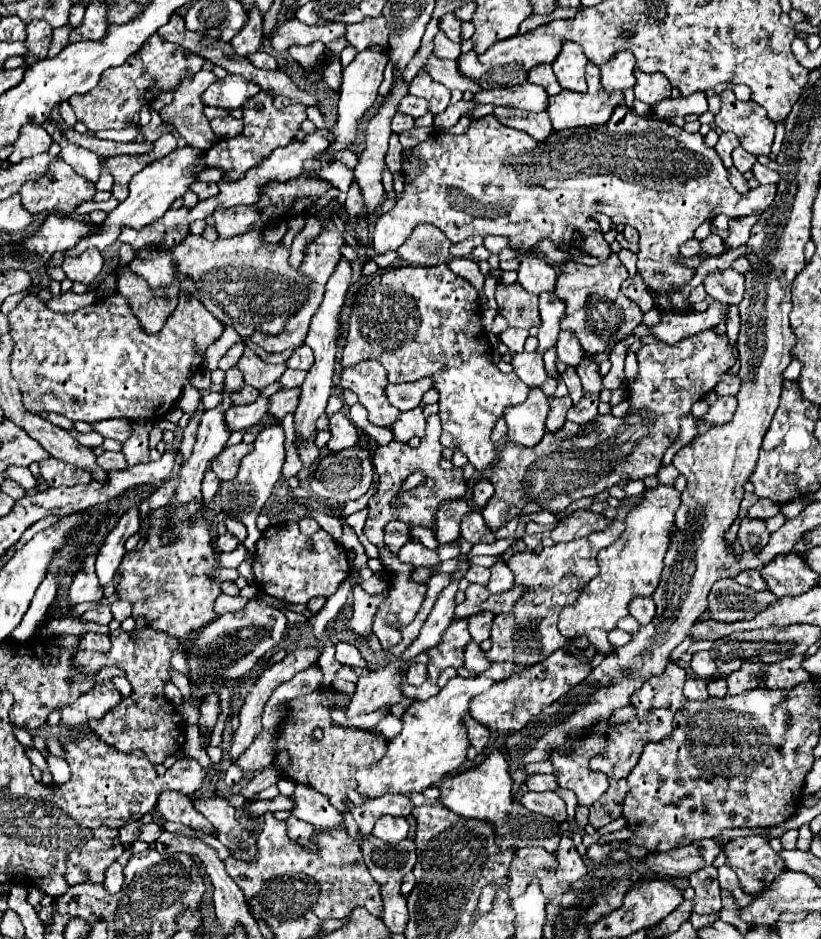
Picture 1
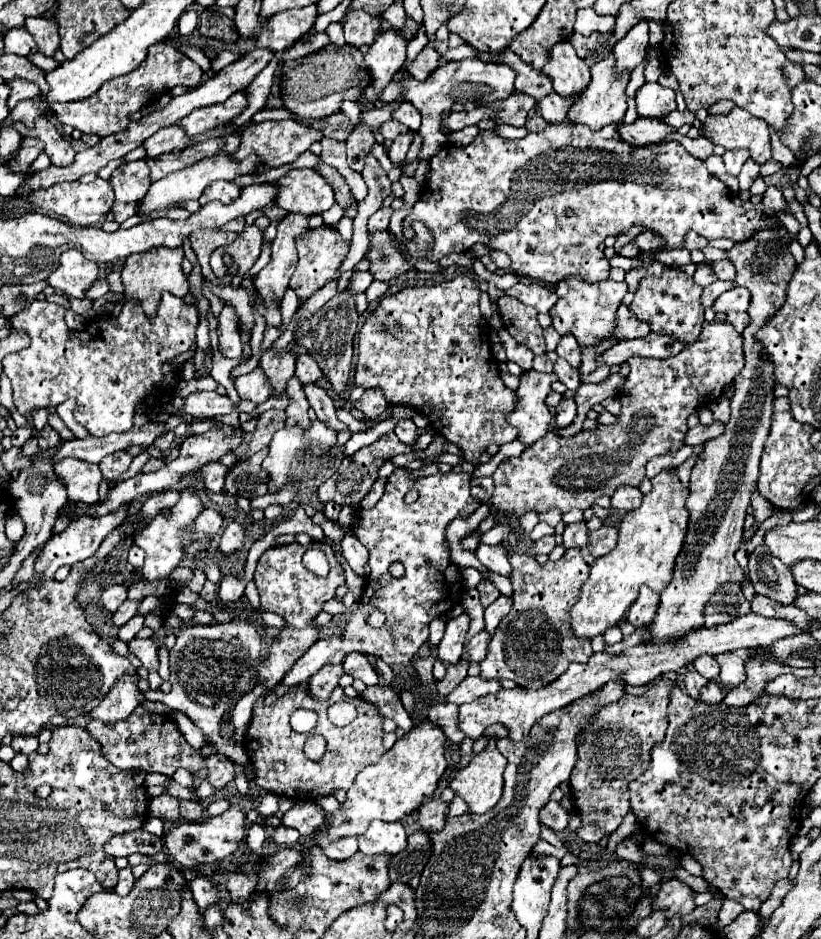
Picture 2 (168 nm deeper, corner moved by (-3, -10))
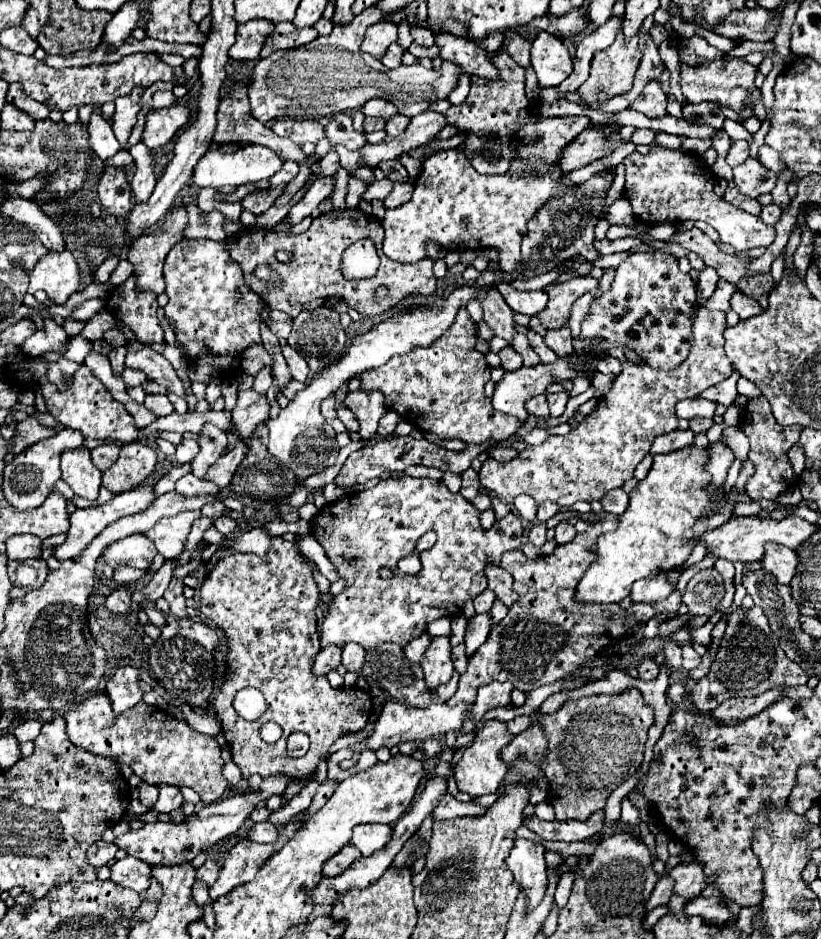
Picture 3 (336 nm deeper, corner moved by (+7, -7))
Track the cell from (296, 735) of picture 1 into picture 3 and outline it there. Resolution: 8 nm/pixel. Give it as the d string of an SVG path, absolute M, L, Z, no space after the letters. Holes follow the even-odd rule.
M281 537L271 539L271 547L265 553L265 557L253 555L253 553L237 553L223 557L217 567L211 571L211 575L203 581L199 589L201 605L199 611L207 615L219 629L223 629L227 637L227 671L223 677L221 689L213 695L211 709L215 711L223 735L231 747L233 763L241 769L241 775L247 779L253 773L259 773L261 777L269 777L275 773L289 775L291 779L309 779L313 777L317 763L321 757L327 753L327 749L341 737L345 731L353 729L363 729L367 725L367 719L371 715L371 695L369 691L361 691L359 687L337 687L333 689L327 681L327 677L315 677L311 667L313 667L313 657L319 653L319 635L317 635L317 617L313 613L315 605L319 603L319 589L317 583L311 575L309 563L303 555L299 555L297 545L291 541L285 541ZM243 687L255 687L265 695L267 701L267 711L265 717L257 721L245 721L241 719L235 709L233 709L233 697L239 689ZM267 721L275 721L281 725L283 735L277 743L269 745L261 741L259 737L259 727ZM295 731L303 731L311 737L311 747L307 755L293 759L287 755L285 743L287 737Z

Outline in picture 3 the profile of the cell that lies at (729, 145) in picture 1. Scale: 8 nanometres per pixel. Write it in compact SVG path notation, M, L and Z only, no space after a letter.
M735 141L729 149L729 155L727 155L727 163L731 167L737 167L739 163L745 163L749 159L749 143L747 141Z

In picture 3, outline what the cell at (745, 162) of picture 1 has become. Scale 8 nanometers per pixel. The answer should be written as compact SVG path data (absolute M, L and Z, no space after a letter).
M747 159L743 165L735 167L733 173L739 191L749 195L751 199L757 199L763 193L771 193L777 183L775 173L765 169L757 159Z

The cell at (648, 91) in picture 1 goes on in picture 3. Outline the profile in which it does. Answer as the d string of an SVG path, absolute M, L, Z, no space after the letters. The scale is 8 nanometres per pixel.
M655 81L647 83L643 93L639 95L639 99L631 105L631 109L641 111L641 113L645 113L651 119L667 115L665 107L667 107L667 95L665 95L665 91Z

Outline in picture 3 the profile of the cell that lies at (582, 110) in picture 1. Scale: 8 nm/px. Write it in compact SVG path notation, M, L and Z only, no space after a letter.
M619 31L619 35L615 37L615 43L609 49L597 51L591 59L591 75L589 79L579 87L579 95L587 101L587 103L595 103L595 101L607 101L615 95L623 95L633 87L633 79L635 79L635 71L639 67L639 61L643 57L643 51L639 49L639 37L635 35L635 39L625 41L625 35Z

